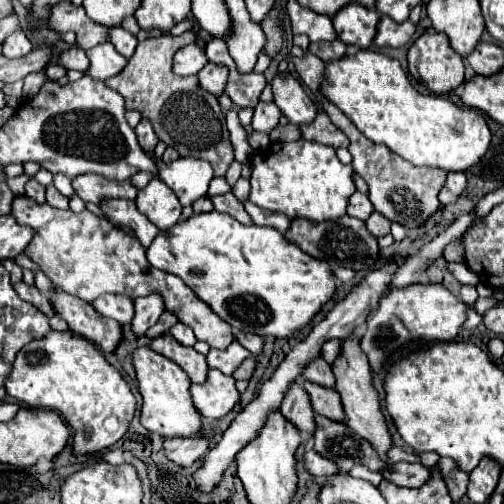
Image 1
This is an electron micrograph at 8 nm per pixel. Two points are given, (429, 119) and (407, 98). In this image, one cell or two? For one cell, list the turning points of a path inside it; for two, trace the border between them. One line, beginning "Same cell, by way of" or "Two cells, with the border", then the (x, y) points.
Same cell, by way of (419, 113)

